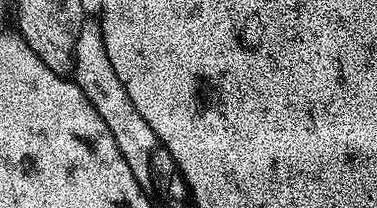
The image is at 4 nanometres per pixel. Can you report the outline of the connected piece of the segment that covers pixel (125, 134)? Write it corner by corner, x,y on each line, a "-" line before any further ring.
85,18
82,29
78,33
76,46
76,65
74,68
74,82
80,86
82,93
98,109
98,117
106,121
106,129
114,133
114,141
118,141
118,149
122,157
126,157
126,165
130,165
130,173
145,189
151,188
150,157
158,146
154,129
146,125
142,113
134,109
134,101
130,101
130,93
118,81
118,73
114,73
114,65
110,65
110,57
106,57
106,41
102,37
102,29
95,18

